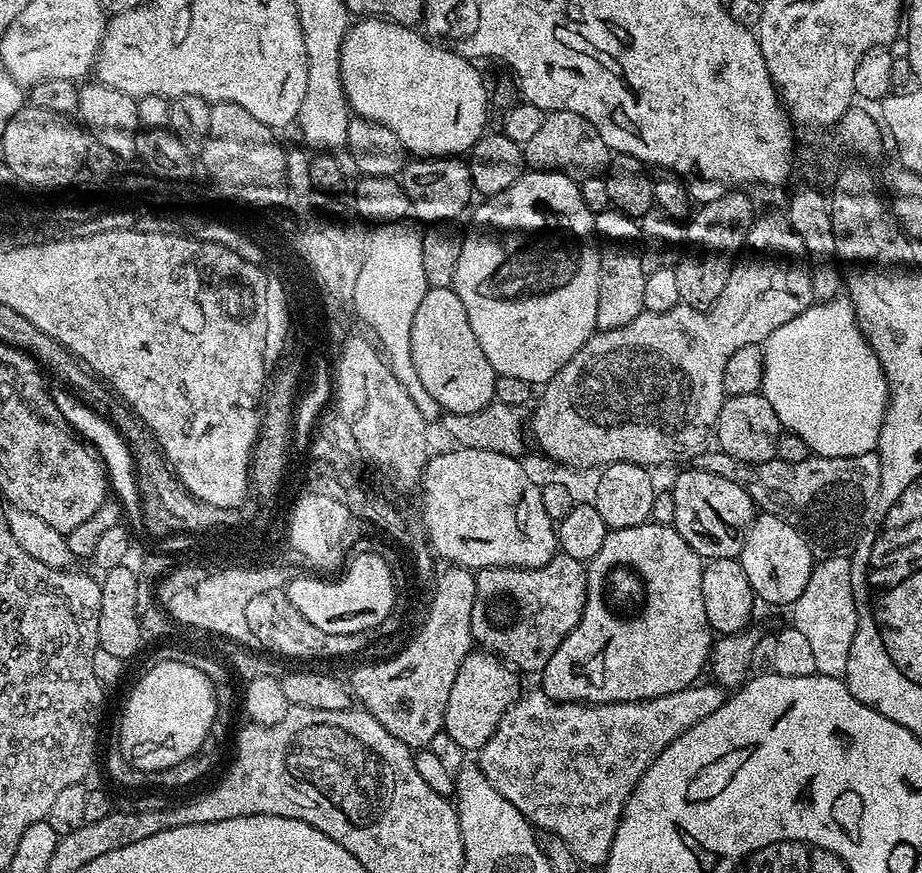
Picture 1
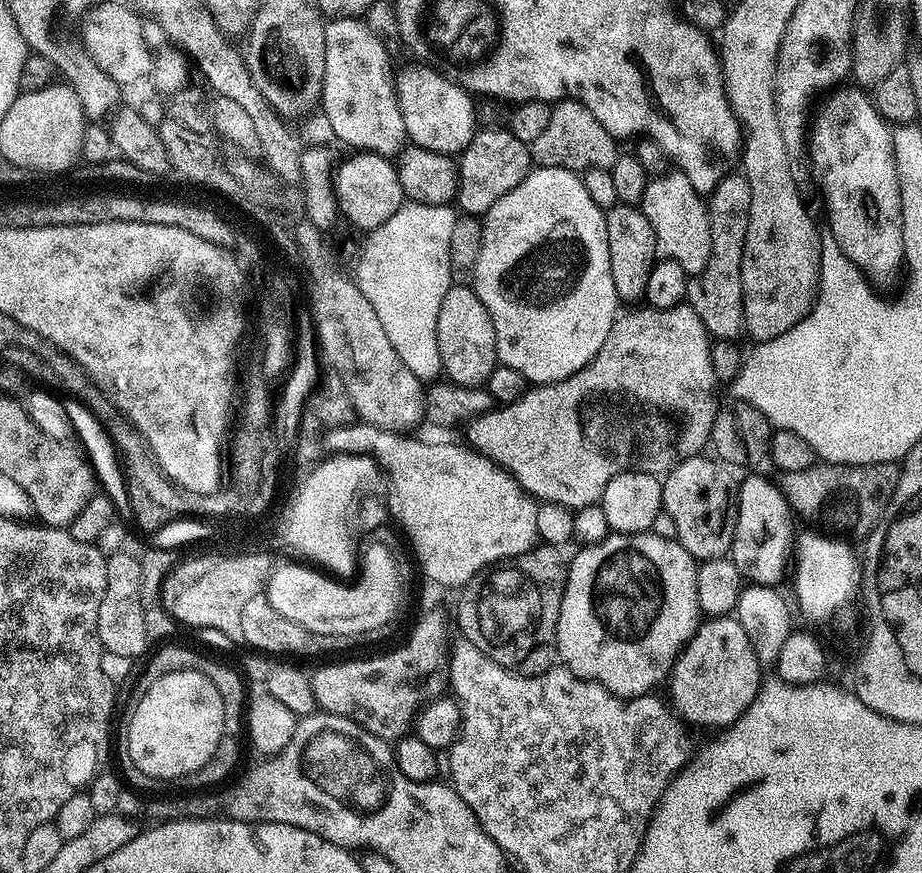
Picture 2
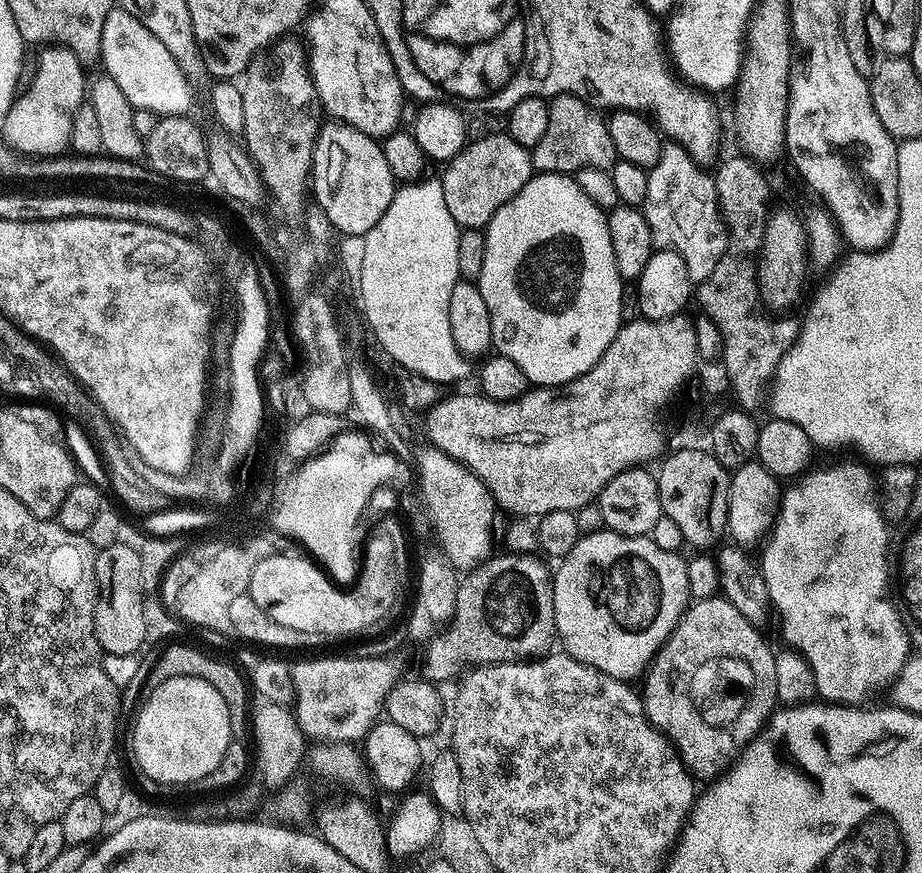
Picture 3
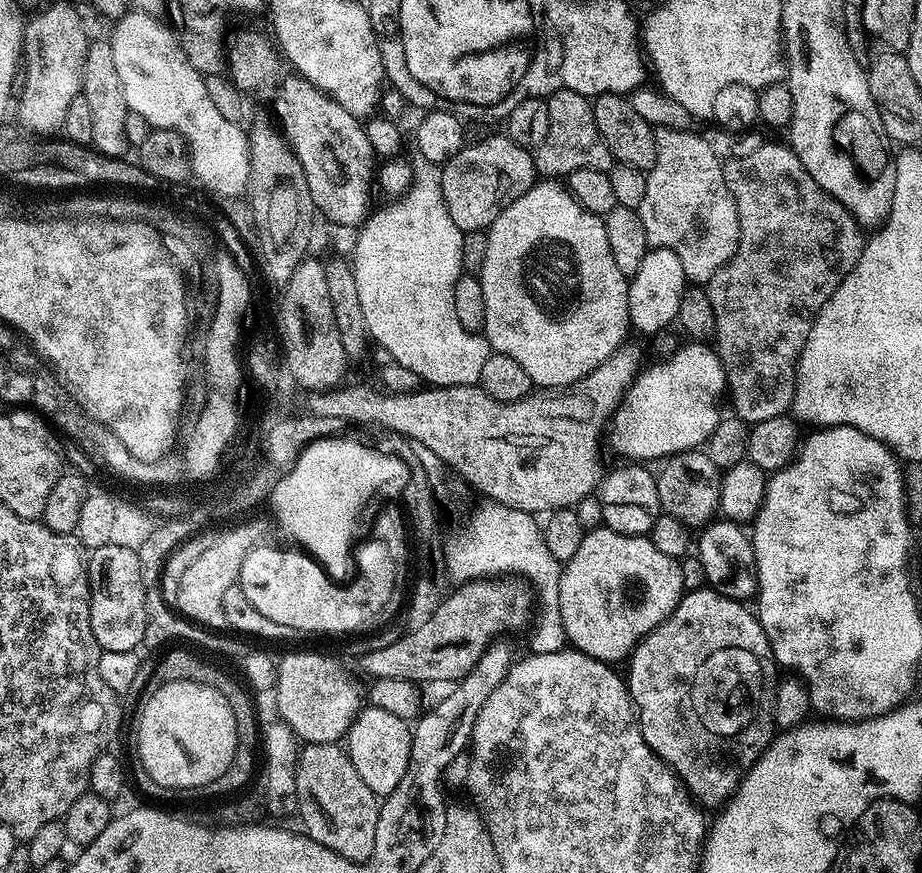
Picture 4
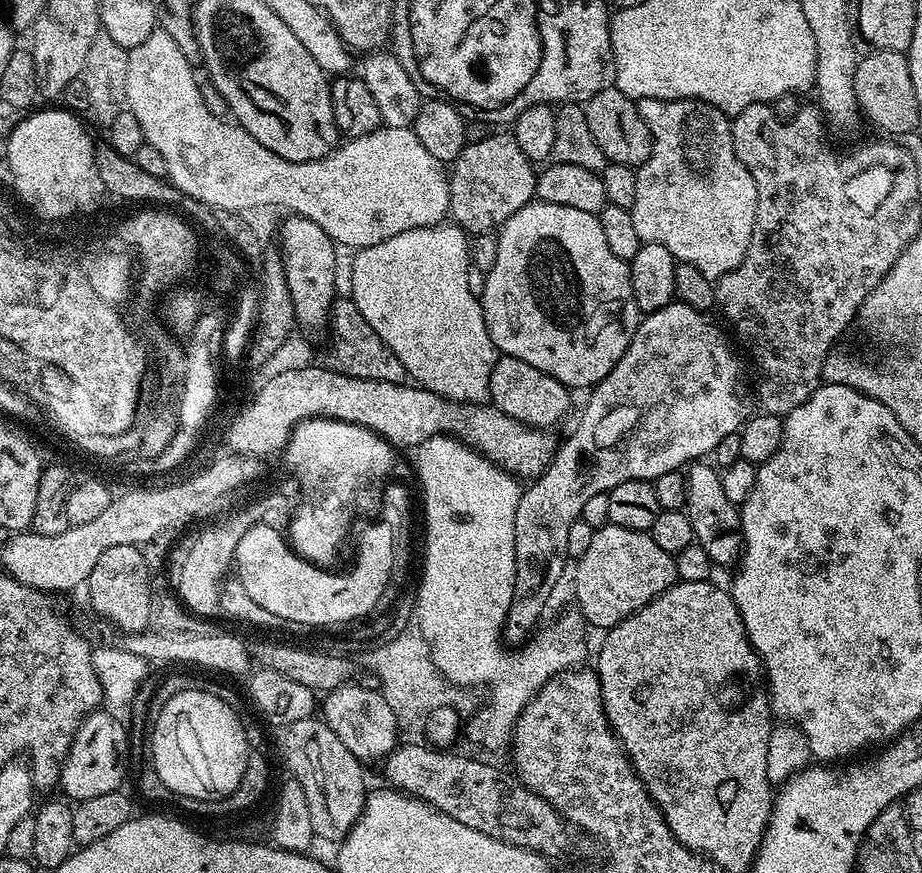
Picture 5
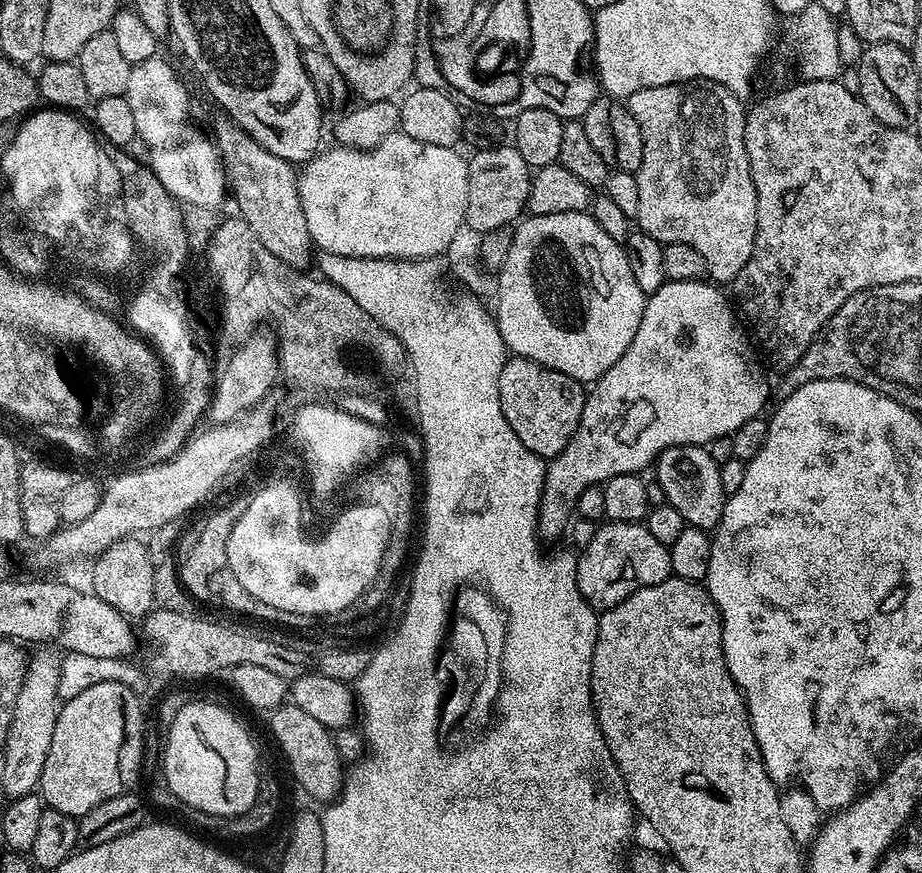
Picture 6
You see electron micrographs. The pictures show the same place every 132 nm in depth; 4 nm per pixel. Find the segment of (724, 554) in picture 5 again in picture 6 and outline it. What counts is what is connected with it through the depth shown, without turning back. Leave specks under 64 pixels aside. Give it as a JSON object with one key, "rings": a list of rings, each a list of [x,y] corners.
{"rings":[[[698,444],[667,448],[654,465],[655,483],[662,486],[664,499],[682,514],[685,525],[705,530],[715,529],[722,518],[725,495],[722,490],[720,465],[710,458],[707,447]]]}

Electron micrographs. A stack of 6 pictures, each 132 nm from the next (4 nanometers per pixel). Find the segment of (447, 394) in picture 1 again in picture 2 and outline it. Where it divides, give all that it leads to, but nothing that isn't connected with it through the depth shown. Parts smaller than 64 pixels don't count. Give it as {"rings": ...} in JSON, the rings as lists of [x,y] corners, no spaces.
{"rings":[[[453,286],[448,289],[446,298],[442,298],[442,306],[438,306],[436,338],[440,367],[451,383],[474,388],[483,385],[490,378],[498,363],[494,322],[490,322],[490,314],[486,306],[482,306],[475,288]]]}

